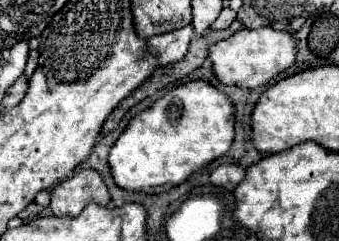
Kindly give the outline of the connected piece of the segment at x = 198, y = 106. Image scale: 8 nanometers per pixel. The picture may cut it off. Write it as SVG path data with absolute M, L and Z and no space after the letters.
M205 79L183 83L149 109L133 117L111 147L109 165L115 183L127 191L165 193L191 173L225 155L235 137L235 105Z

